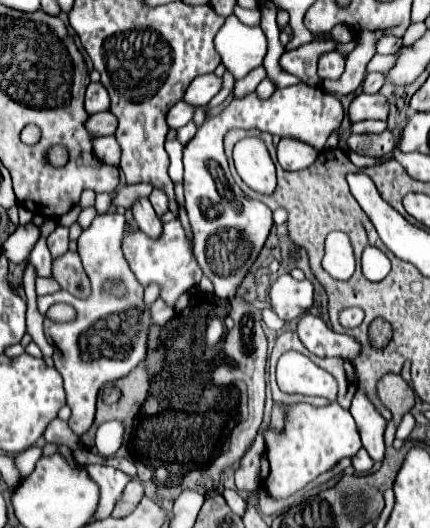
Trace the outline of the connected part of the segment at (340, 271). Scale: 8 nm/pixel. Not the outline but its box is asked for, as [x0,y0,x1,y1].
[323,232,355,280]

